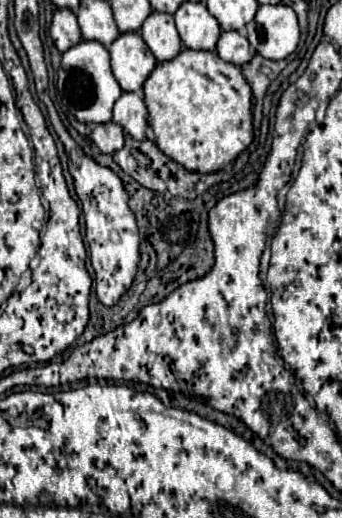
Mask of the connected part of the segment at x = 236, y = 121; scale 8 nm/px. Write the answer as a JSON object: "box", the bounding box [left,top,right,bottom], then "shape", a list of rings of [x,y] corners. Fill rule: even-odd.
{"box":[144,49,252,171],"shape":[[[182,49],[174,59],[170,61],[164,61],[164,63],[158,63],[154,67],[154,71],[148,75],[146,83],[144,83],[144,103],[148,107],[148,115],[150,115],[150,127],[156,135],[156,145],[160,147],[160,151],[164,155],[168,155],[170,159],[174,159],[176,163],[184,165],[186,169],[190,171],[218,171],[218,167],[226,167],[228,163],[232,163],[238,153],[242,153],[250,143],[252,143],[252,91],[250,91],[250,85],[248,81],[244,79],[240,67],[220,59],[220,55],[216,51],[194,51],[194,49]]]}

